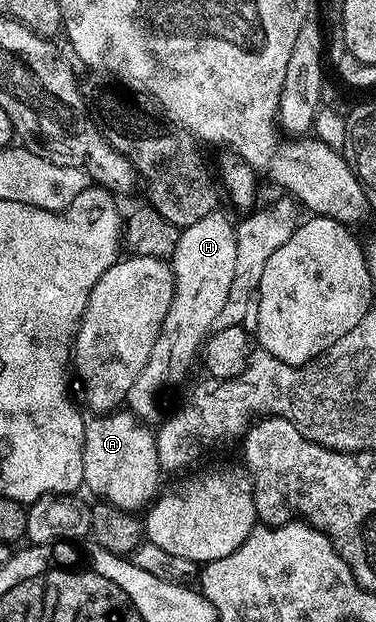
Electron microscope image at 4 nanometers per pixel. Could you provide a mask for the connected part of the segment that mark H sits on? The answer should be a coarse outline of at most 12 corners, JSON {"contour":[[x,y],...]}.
{"contour":[[223,210],[184,227],[173,303],[128,409],[161,401],[198,361],[234,293],[237,228]]}

